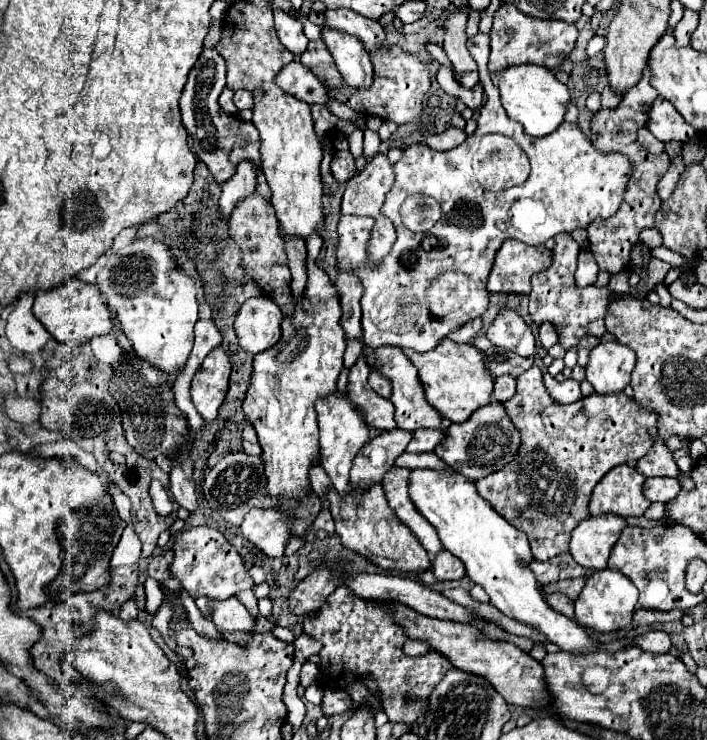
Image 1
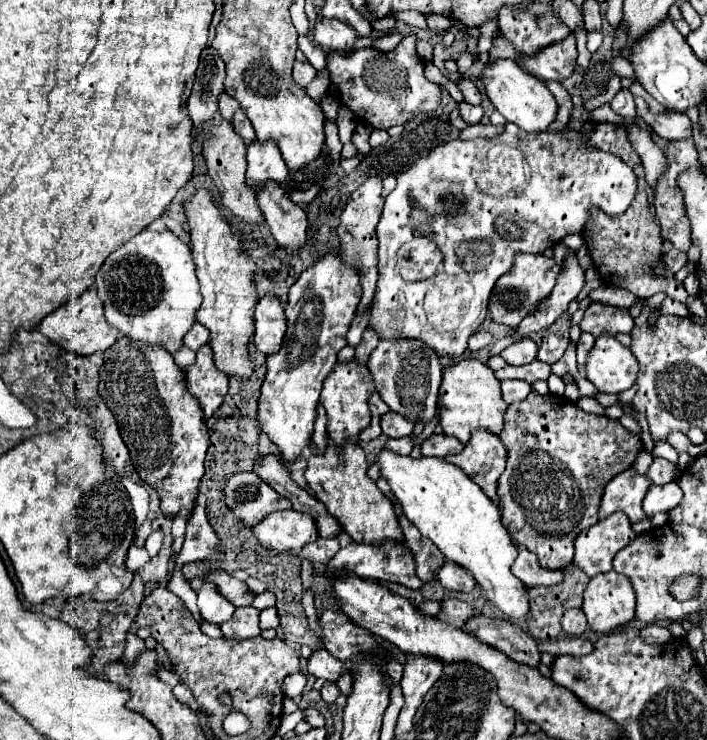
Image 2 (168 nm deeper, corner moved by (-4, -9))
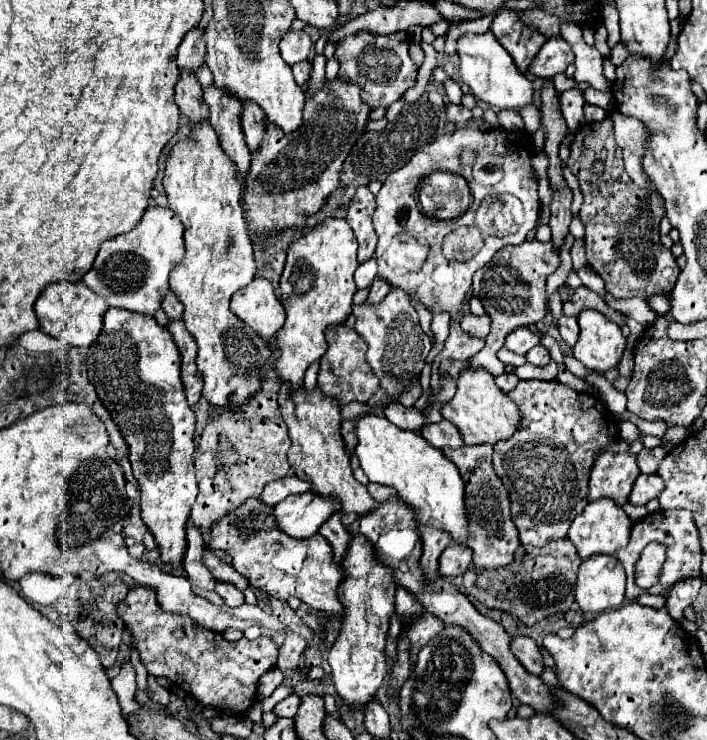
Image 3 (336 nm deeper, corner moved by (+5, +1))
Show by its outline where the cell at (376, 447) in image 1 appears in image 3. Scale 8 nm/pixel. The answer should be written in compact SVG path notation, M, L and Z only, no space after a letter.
M432 313L432 323L430 323L430 329L432 333L436 335L436 343L428 355L428 363L432 363L432 359L440 353L440 349L444 347L444 341L448 337L448 321L450 321L450 315L448 313Z

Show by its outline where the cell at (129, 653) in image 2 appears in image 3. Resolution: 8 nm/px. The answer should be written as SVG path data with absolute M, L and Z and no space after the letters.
M126 663L120 669L120 673L112 679L112 689L118 695L118 701L120 701L124 717L128 717L128 715L132 715L134 711L140 709L140 705L136 701L136 683L134 683L134 677L136 677L134 667L130 663Z

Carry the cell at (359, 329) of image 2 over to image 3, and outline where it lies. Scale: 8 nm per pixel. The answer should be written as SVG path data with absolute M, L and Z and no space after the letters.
M370 257L368 261L362 261L356 269L356 285L358 289L364 289L364 287L370 287L372 279L376 277L378 273L378 265L376 265L376 257Z

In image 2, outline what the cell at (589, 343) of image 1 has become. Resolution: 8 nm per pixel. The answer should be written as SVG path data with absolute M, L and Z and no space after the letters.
M581 333L581 339L577 343L577 365L579 365L579 371L585 369L585 361L587 361L587 353L591 351L595 343L595 337L589 335L589 333Z

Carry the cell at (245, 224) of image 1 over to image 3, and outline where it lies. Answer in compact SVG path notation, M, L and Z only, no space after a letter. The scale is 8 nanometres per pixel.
M180 73L176 81L176 105L180 107L180 113L190 119L190 125L196 125L196 121L206 121L210 117L208 105L202 99L202 85L194 73Z

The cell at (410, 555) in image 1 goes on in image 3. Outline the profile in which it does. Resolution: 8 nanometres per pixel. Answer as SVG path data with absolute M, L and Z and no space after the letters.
M282 385L278 391L278 405L282 411L282 419L288 425L288 437L292 447L288 449L288 463L294 469L294 475L302 481L310 483L310 489L318 495L334 495L342 503L344 513L364 515L376 507L376 501L368 495L366 487L360 485L350 467L350 457L344 449L344 441L340 435L340 405L334 397L324 397L324 393L316 387L306 391L304 385L298 389L290 389L290 385Z

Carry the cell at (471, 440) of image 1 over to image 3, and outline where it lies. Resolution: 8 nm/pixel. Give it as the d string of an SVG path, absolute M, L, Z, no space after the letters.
M462 445L460 449L444 449L442 451L460 471L464 479L464 503L466 503L466 519L470 541L468 547L474 551L476 567L504 567L512 563L514 551L520 545L518 529L510 515L510 497L492 467L492 447L490 445Z

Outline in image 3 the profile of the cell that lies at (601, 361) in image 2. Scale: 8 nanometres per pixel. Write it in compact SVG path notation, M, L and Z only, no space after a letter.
M596 309L580 311L578 325L580 335L572 349L574 357L600 373L616 367L626 347L622 327Z

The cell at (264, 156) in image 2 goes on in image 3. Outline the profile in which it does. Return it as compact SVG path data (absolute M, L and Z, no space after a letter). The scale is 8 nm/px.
M242 101L240 127L250 151L256 149L256 145L260 145L260 137L264 137L264 111L256 105L256 101Z

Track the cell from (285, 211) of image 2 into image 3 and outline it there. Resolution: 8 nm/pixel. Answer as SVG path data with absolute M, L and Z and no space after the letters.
M216 85L204 87L204 101L210 107L210 121L216 133L220 133L220 141L228 149L228 157L236 161L240 177L248 173L248 145L244 135L240 133L240 101L238 97L230 97L228 91L220 91Z

